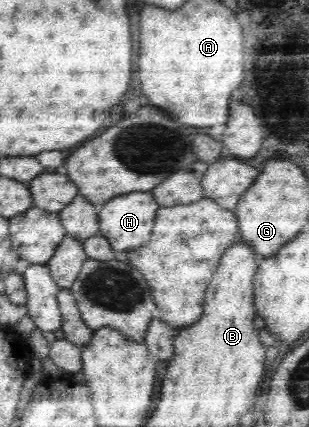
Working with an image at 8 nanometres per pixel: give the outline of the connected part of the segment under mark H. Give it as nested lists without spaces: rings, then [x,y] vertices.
[[[151,191],[134,192],[134,194],[118,195],[99,206],[99,235],[106,237],[111,248],[118,251],[130,251],[130,248],[138,248],[144,242],[150,240],[154,218],[158,212],[159,204],[155,201]]]

